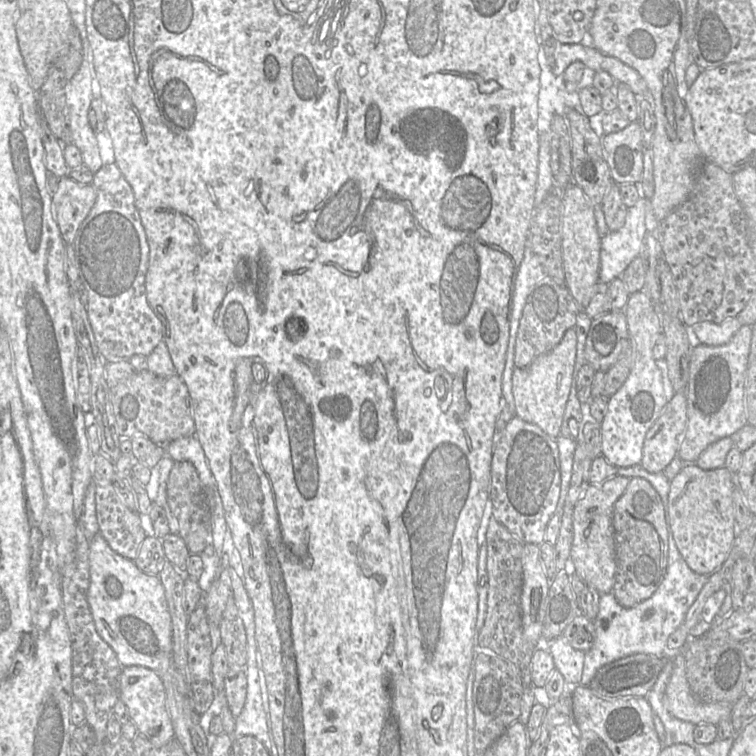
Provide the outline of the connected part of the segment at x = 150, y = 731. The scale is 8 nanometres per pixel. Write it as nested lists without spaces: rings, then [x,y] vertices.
[[[143,666],[123,667],[119,678],[119,699],[127,707],[130,720],[138,734],[160,747],[175,738],[174,729],[166,707],[166,693],[161,677]]]

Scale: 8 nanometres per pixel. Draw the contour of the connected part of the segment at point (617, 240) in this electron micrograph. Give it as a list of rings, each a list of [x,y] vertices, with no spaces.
[[[641,196],[627,210],[625,223],[621,229],[601,238],[599,282],[609,284],[620,278],[634,258],[641,254],[645,227],[645,208],[649,202]]]

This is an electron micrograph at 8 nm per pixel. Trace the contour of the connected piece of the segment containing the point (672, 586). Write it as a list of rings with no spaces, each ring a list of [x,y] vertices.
[[[664,514],[668,539],[667,567],[655,592],[638,605],[622,607],[613,593],[601,594],[599,612],[593,621],[596,640],[588,652],[574,649],[564,636],[546,641],[555,669],[564,677],[567,686],[588,686],[597,671],[614,661],[635,655],[649,654],[664,657],[668,637],[683,623],[686,612],[692,605],[708,576],[692,571],[681,557],[670,529],[669,514]]]

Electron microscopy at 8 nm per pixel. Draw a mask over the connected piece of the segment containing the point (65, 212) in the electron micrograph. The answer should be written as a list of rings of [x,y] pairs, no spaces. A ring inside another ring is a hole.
[[[68,175],[58,180],[57,190],[52,194],[55,220],[66,244],[73,245],[77,230],[96,201],[91,184],[78,183]]]

